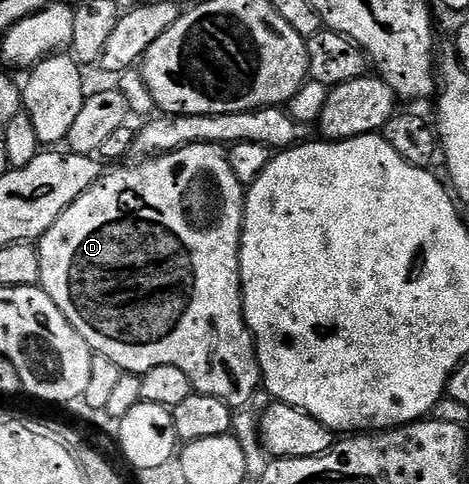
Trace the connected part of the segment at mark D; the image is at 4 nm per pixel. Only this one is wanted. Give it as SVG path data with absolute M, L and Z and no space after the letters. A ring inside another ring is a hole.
M190 144L178 148L175 152L167 152L163 156L152 156L140 159L139 164L131 164L128 168L115 166L112 172L104 171L96 184L91 184L77 202L73 202L49 226L49 230L37 241L41 274L39 284L43 292L53 298L57 310L65 314L65 318L85 338L92 353L109 358L109 362L117 362L124 372L142 374L153 370L153 366L177 366L188 378L194 391L209 394L213 398L221 398L232 410L243 410L261 388L259 359L255 353L255 339L247 329L243 317L243 283L239 273L239 239L243 236L243 201L245 186L237 182L237 174L233 174L233 166L229 166L227 152L217 144Z

